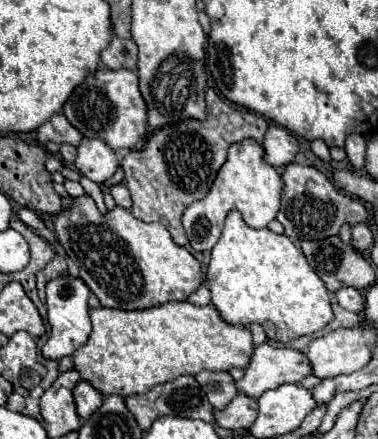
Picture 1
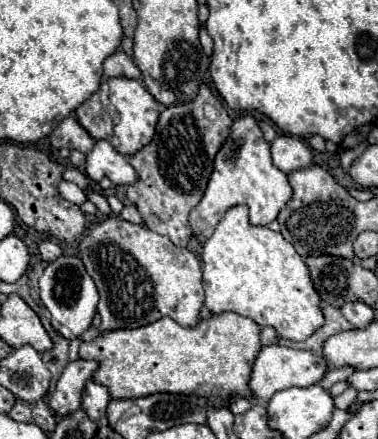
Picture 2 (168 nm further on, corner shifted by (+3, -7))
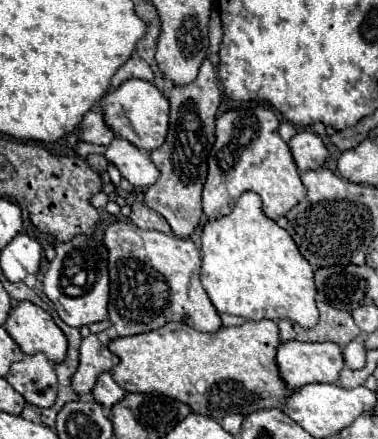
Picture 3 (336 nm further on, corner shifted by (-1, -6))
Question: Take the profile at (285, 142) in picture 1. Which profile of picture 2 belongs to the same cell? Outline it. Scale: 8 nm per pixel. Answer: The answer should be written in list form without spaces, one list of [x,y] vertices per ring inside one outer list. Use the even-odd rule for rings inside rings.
[[[278,135],[270,143],[270,149],[272,149],[274,165],[284,173],[292,173],[296,169],[312,165],[312,151],[298,137]]]

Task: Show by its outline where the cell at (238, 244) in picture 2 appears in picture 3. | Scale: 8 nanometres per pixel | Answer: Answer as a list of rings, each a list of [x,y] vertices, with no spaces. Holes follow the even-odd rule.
[[[244,192],[230,214],[208,220],[200,238],[200,282],[218,312],[246,320],[286,318],[304,328],[318,322],[314,270],[302,258],[292,236],[264,214],[256,192]]]

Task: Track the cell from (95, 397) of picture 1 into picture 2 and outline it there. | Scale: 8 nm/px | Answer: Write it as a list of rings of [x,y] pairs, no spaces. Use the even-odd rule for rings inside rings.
[[[88,381],[84,391],[82,391],[82,409],[92,421],[100,421],[106,417],[106,407],[108,407],[110,395],[104,385],[98,385],[94,381]]]

